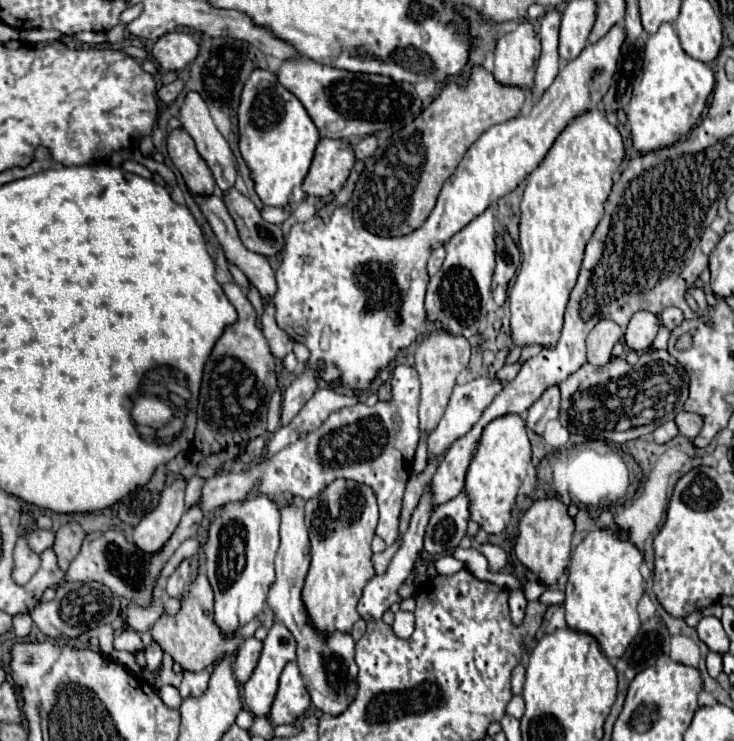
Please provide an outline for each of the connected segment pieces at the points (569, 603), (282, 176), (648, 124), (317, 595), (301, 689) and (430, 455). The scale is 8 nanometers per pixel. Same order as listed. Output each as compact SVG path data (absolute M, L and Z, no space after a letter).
M611 528L591 530L571 552L569 580L565 586L567 626L595 636L607 658L619 658L641 628L637 614L637 604L645 592L645 582L639 572L641 562L641 550Z
M253 70L245 82L239 106L239 152L249 168L255 192L265 206L283 208L291 190L303 182L311 166L319 130L303 104L289 94L269 70Z
M661 24L661 28L647 38L645 44L645 60L643 60L643 78L633 86L633 96L627 106L627 120L631 122L631 132L633 132L633 146L639 152L653 152L665 146L671 146L677 142L681 136L685 136L693 124L699 120L705 102L713 90L713 70L709 64L701 60L693 60L679 44L679 38L673 30L671 24Z
M333 480L325 486L321 496L307 500L305 524L311 538L311 568L303 588L303 604L317 630L327 634L341 630L351 632L351 626L359 620L355 610L363 586L375 576L371 562L371 538L377 526L377 498L375 492L353 480Z
M289 662L283 668L283 674L279 678L279 690L269 710L269 720L279 724L291 724L299 716L305 714L305 710L311 706L311 696L303 684L301 672L297 662Z
M473 378L473 380L465 382L465 384L457 384L457 386L453 388L449 406L447 406L441 422L439 422L437 428L429 434L427 460L433 460L433 458L437 458L437 456L443 456L457 438L465 436L465 434L473 428L473 424L481 418L483 410L485 410L485 408L493 402L493 398L501 392L503 386L505 386L503 380L499 380L499 378Z

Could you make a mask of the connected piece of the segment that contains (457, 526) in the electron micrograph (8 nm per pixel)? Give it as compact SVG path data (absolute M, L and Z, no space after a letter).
M465 494L441 504L429 518L425 530L423 552L429 556L453 554L463 536L467 534L469 522L469 500Z

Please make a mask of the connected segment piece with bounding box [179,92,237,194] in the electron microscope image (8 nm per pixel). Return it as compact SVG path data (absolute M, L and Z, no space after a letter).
M195 92L187 94L183 106L181 106L181 116L179 116L183 128L191 134L191 138L195 140L195 146L197 146L197 152L201 154L201 158L207 162L207 166L211 168L213 172L213 178L215 178L215 184L217 188L221 190L221 194L227 194L229 188L235 186L235 180L237 180L237 168L233 164L233 152L229 148L229 144L225 142L225 138L219 134L217 126L213 124L213 118L209 114L209 108L207 104L203 102L203 98Z

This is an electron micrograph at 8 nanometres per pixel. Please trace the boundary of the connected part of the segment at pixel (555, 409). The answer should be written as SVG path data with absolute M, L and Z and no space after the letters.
M549 386L541 398L531 406L529 416L525 420L527 428L537 434L543 434L545 424L559 416L559 386Z

